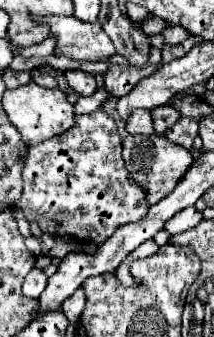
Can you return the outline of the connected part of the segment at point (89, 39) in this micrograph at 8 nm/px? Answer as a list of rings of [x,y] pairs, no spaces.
[[[46,16],[34,18],[34,22],[50,28],[50,36],[56,40],[54,54],[62,54],[80,62],[106,60],[116,54],[114,44],[110,38],[106,38],[106,32],[102,32],[98,22],[80,22],[74,16]]]

